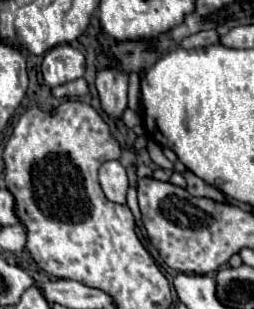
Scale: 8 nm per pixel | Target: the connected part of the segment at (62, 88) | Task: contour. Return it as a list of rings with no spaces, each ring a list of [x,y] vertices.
[[[75,79],[71,83],[65,83],[65,85],[59,85],[53,89],[53,95],[57,99],[63,99],[63,97],[85,97],[89,93],[89,85],[85,79]]]

